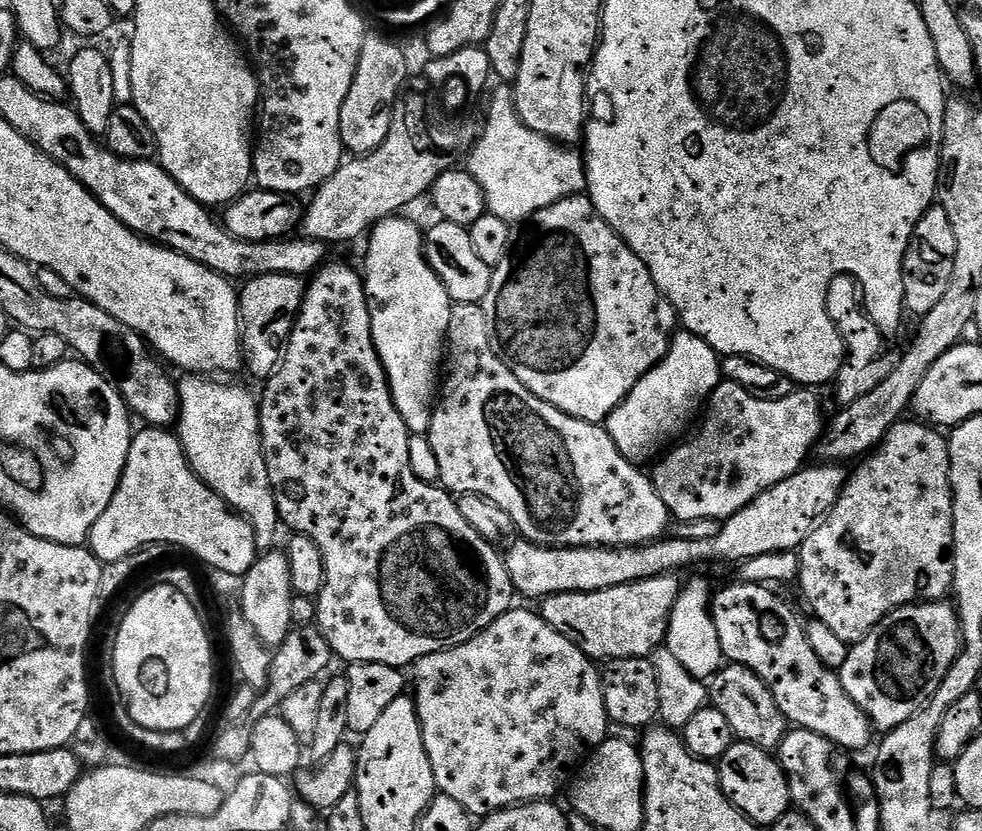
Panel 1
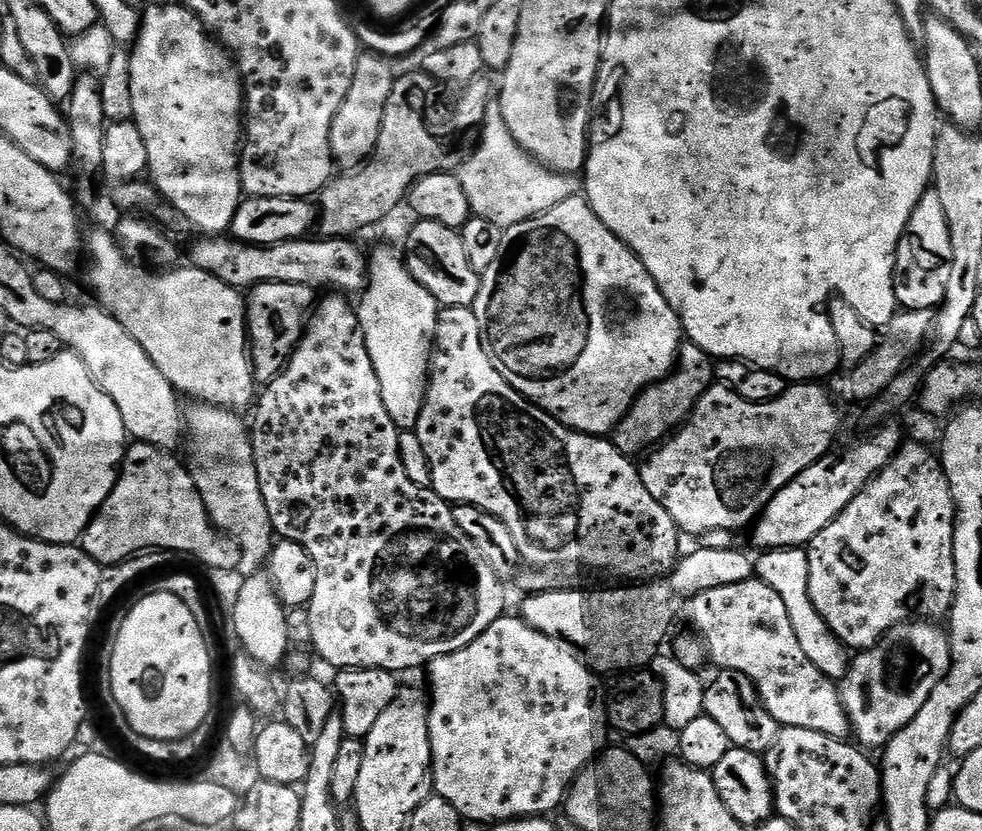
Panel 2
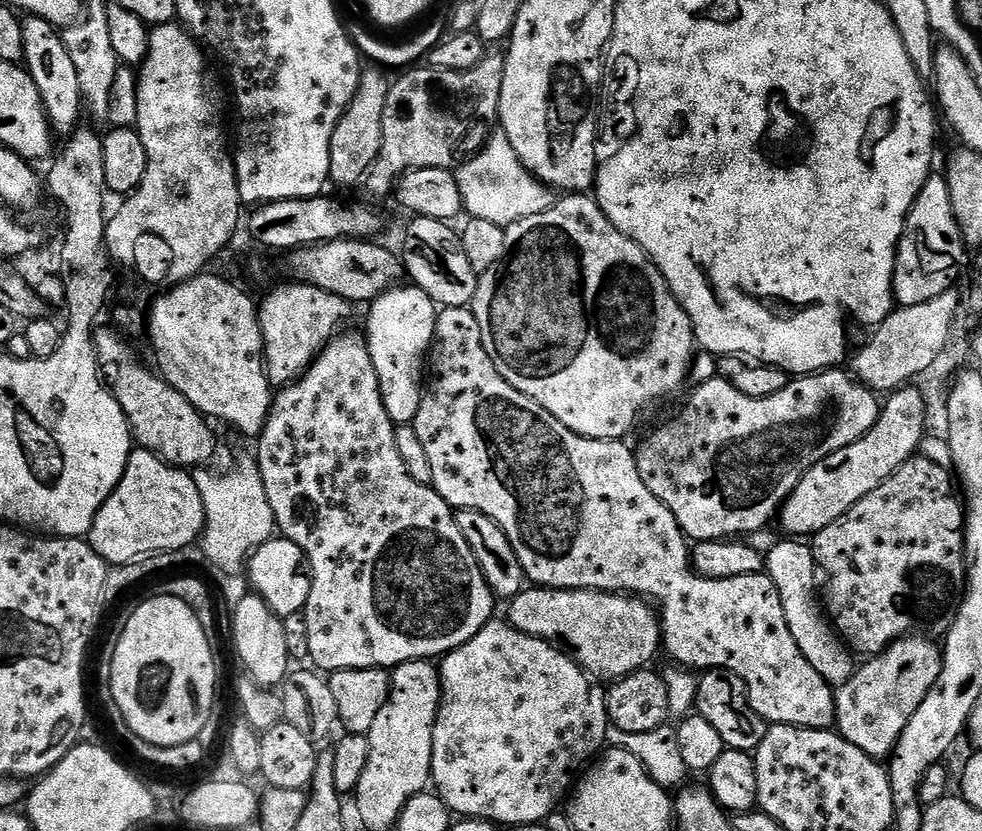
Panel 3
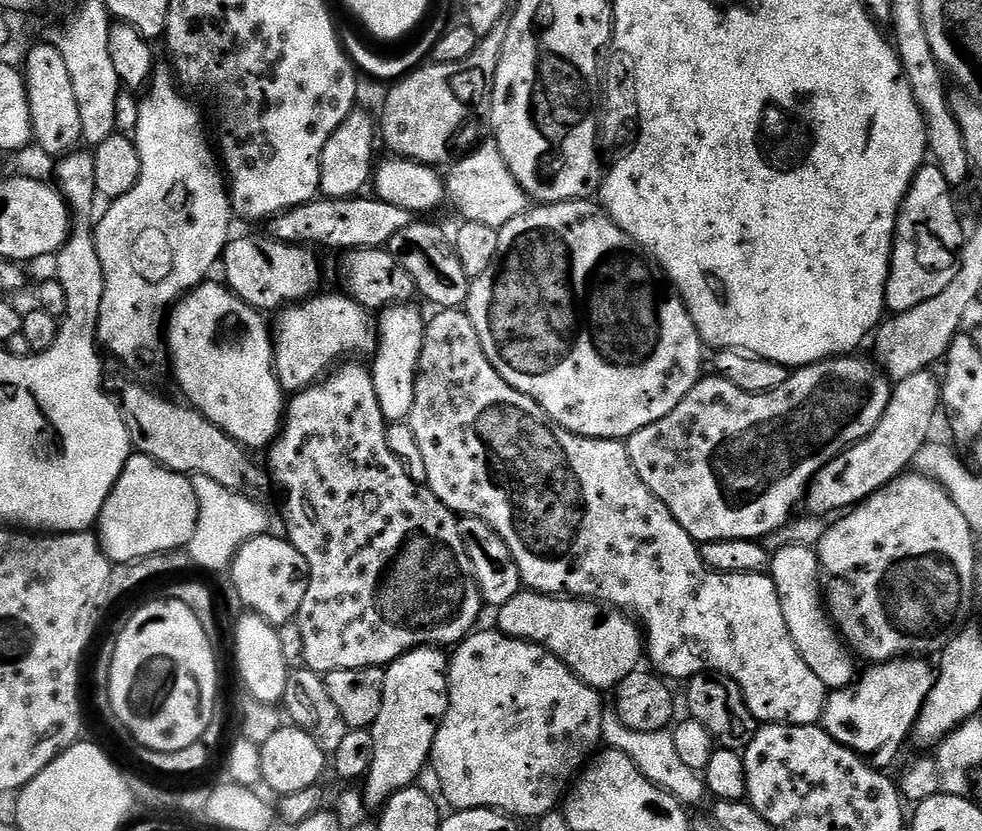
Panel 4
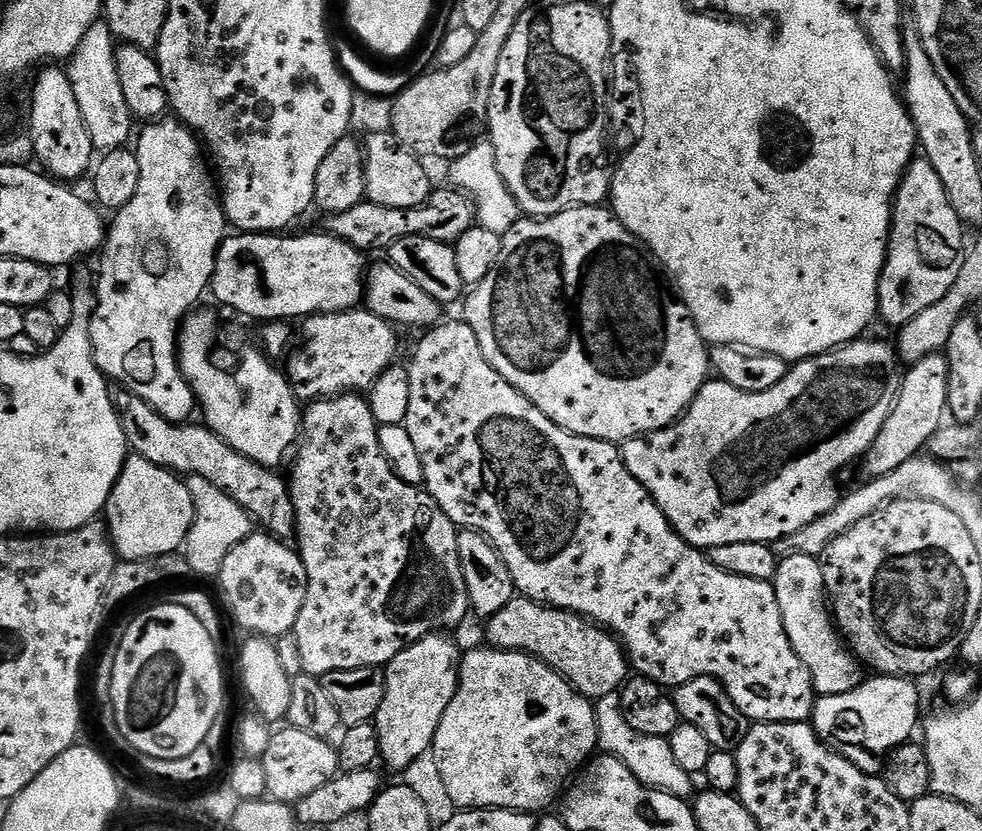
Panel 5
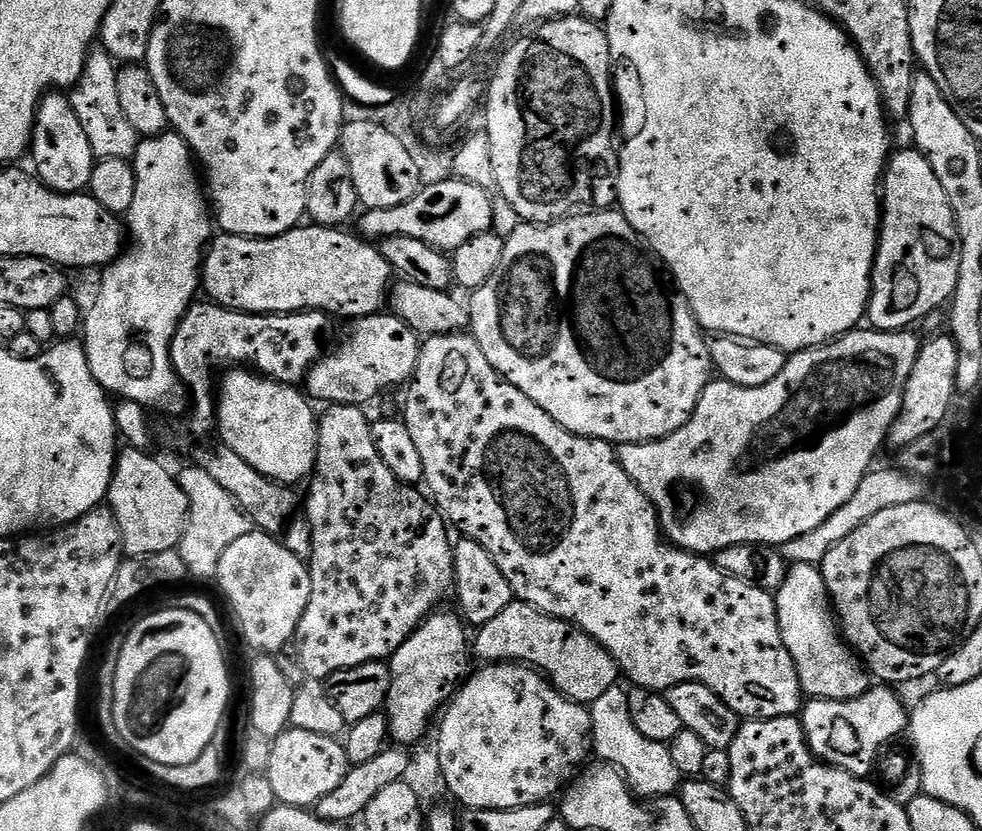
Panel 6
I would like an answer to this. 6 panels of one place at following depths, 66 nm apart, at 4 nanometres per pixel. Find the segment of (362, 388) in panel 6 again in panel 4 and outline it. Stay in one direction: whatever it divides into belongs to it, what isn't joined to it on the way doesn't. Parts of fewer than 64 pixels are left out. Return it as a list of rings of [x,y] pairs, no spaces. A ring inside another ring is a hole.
[[[347,294],[324,295],[309,296],[299,304],[289,304],[275,313],[276,324],[274,320],[271,329],[274,371],[281,390],[286,394],[301,392],[323,380],[333,371],[334,365],[345,358],[368,358],[376,351],[378,332],[373,317],[372,320],[368,317],[371,316],[369,309]]]

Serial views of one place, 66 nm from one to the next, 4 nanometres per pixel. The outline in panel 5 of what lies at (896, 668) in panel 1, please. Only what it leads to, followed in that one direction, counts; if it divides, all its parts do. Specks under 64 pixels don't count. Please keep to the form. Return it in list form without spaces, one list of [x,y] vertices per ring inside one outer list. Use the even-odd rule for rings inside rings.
[[[869,675],[846,694],[819,697],[812,711],[811,726],[823,744],[835,748],[863,772],[879,773],[882,760],[876,757],[876,752],[888,754],[909,743],[913,739],[912,731],[915,728],[917,731],[921,723],[920,692],[916,684],[915,679],[907,676]]]

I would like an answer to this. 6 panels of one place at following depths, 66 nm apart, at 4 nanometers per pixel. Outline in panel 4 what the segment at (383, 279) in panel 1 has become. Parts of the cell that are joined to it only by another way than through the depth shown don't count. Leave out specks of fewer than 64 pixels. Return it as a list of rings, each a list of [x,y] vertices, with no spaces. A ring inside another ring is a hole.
[[[412,302],[393,304],[379,313],[380,320],[378,316],[378,343],[370,360],[370,371],[374,390],[378,394],[378,406],[382,406],[382,414],[389,422],[407,421],[410,406],[414,406],[416,371],[424,345],[426,323],[426,316],[423,316],[416,306]]]

